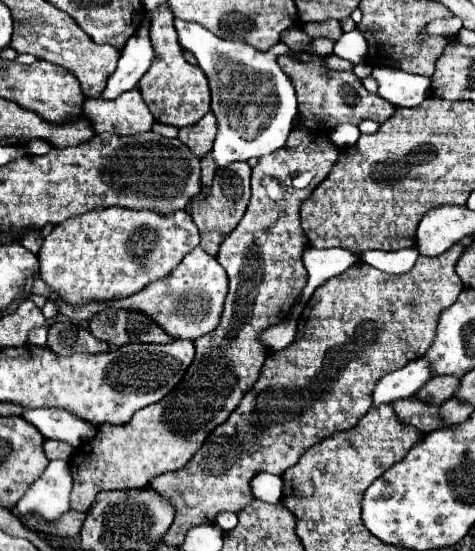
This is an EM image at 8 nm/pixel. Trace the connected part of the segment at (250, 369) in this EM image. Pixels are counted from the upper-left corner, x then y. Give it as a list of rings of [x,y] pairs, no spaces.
[[[293,128],[283,148],[279,148],[275,154],[267,154],[259,158],[251,174],[253,194],[251,194],[247,212],[241,218],[239,226],[223,240],[219,256],[217,256],[219,264],[225,268],[229,276],[229,294],[227,294],[227,302],[225,302],[225,310],[223,310],[223,318],[219,326],[211,334],[205,334],[203,338],[195,340],[195,346],[197,346],[195,360],[189,366],[183,380],[179,382],[179,386],[171,394],[167,394],[157,404],[137,410],[127,424],[99,426],[95,438],[75,450],[69,462],[71,476],[73,476],[71,510],[87,512],[91,502],[95,500],[95,494],[99,494],[101,490],[145,488],[151,478],[183,468],[191,460],[191,456],[201,448],[209,432],[229,418],[229,414],[241,402],[243,394],[257,382],[259,370],[269,354],[269,350],[263,344],[259,344],[257,330],[283,322],[283,318],[291,314],[291,308],[297,302],[307,282],[307,272],[301,260],[303,250],[307,248],[307,236],[299,220],[301,204],[325,180],[325,176],[337,162],[337,156],[339,156],[339,148],[327,138],[323,130]]]

